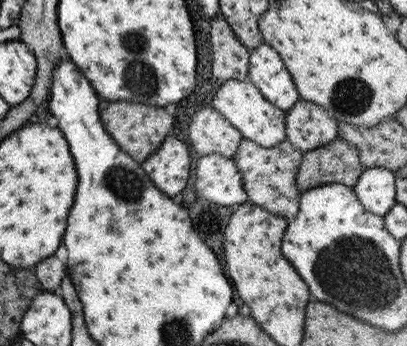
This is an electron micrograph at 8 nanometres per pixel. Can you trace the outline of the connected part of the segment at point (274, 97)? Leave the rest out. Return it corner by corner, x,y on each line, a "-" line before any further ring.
263,41
249,50
247,79
266,101
283,112
300,99
280,56

